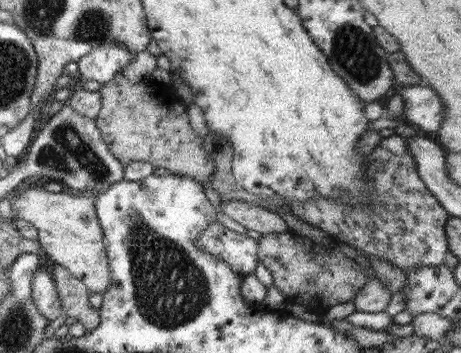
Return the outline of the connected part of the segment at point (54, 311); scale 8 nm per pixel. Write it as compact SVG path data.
M39 266L34 272L31 298L36 309L40 310L47 321L52 321L65 313L56 291L53 275L47 266Z

